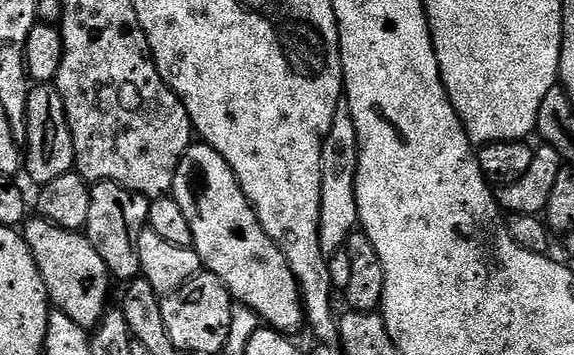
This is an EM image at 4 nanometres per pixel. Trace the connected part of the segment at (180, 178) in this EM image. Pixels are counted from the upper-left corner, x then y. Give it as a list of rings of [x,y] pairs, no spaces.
[[[204,142],[190,143],[189,149],[183,154],[179,166],[175,170],[175,182],[171,195],[179,202],[183,209],[183,215],[191,225],[193,235],[193,247],[197,249],[204,271],[218,276],[227,286],[230,296],[239,304],[246,304],[251,311],[268,327],[276,328],[278,332],[294,334],[303,328],[303,309],[301,307],[301,291],[297,288],[297,279],[287,266],[287,258],[267,238],[255,210],[249,204],[249,199],[243,194],[231,166],[214,150],[212,146]]]

